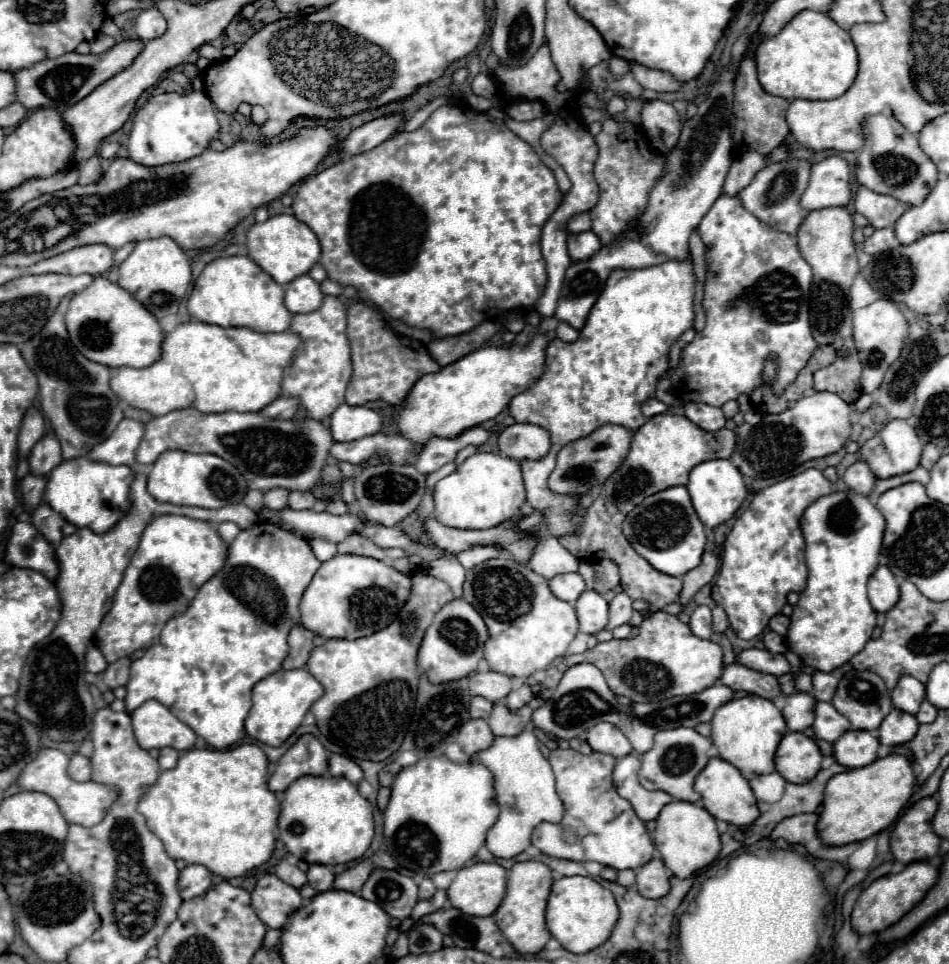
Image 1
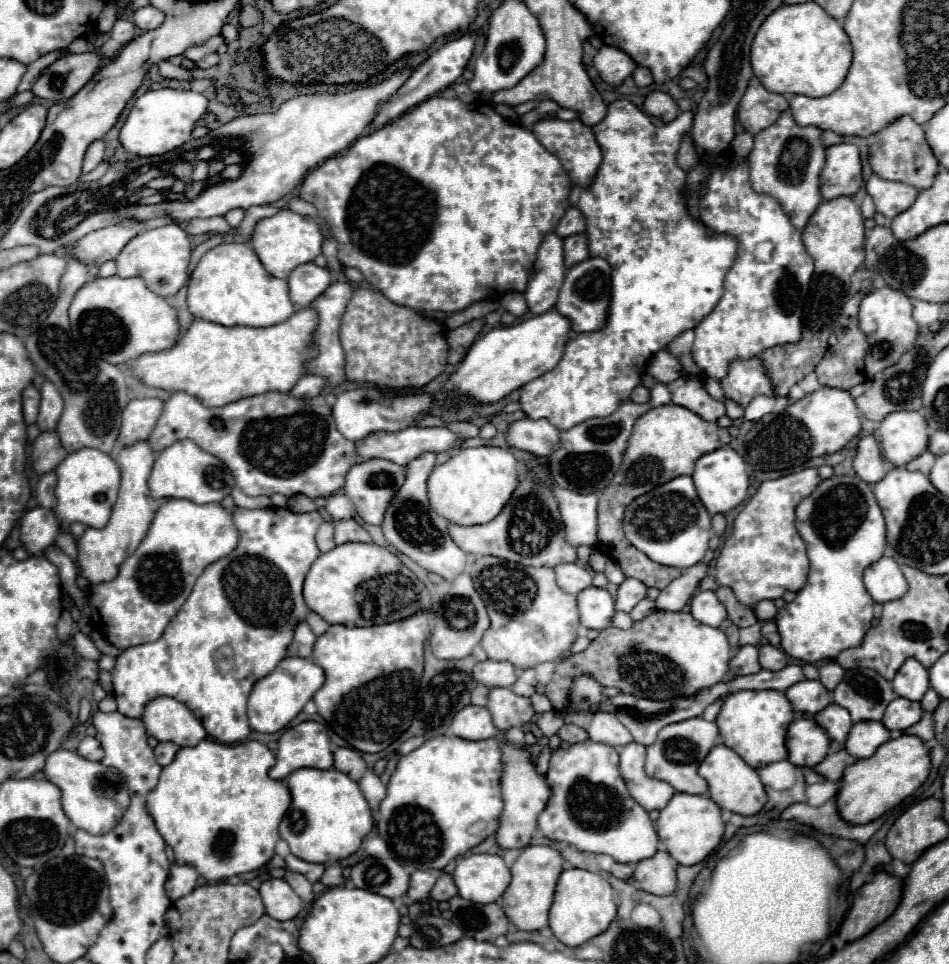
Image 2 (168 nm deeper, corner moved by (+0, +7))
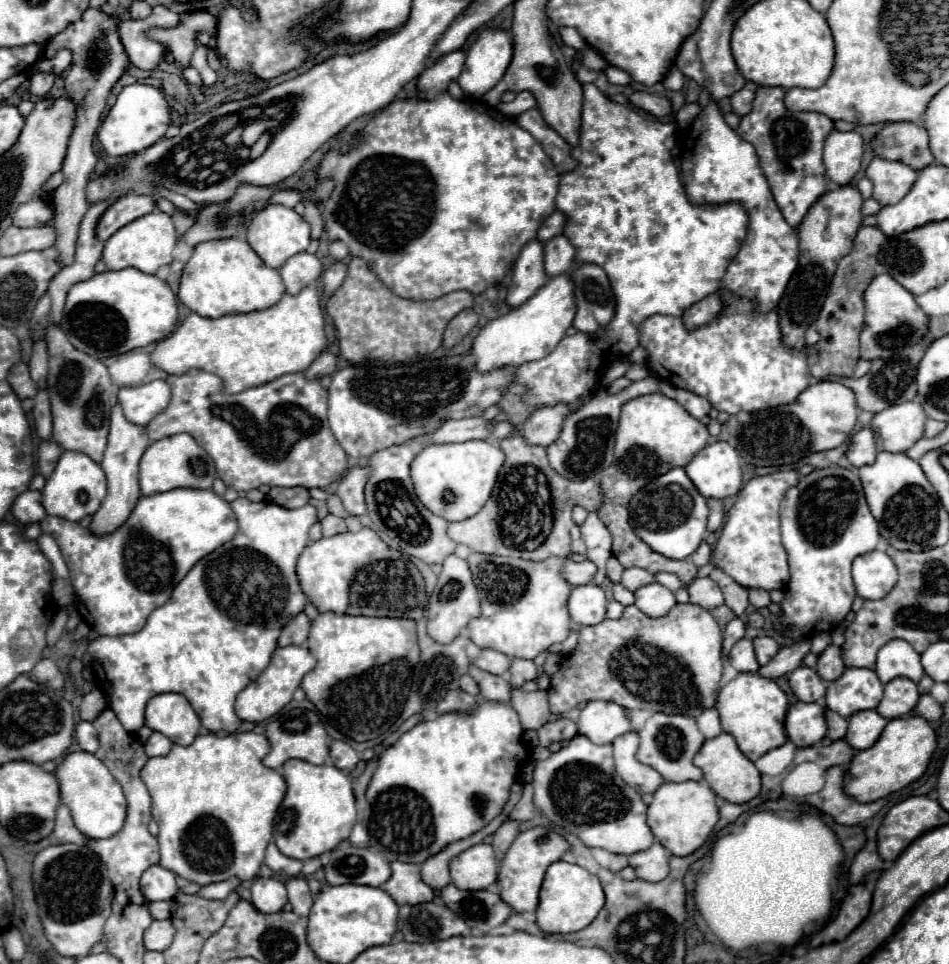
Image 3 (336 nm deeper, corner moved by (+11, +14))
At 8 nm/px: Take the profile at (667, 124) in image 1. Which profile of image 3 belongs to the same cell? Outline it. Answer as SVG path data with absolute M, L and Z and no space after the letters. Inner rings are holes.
M634 91L630 95L630 101L636 107L640 107L640 109L644 109L644 111L656 115L656 117L666 117L666 115L672 113L672 105L666 97L652 95L652 93L646 93L646 91Z

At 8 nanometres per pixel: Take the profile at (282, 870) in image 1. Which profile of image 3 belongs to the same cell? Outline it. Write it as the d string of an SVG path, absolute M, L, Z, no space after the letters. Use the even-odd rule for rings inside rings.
M290 877L286 881L288 899L292 903L292 911L300 917L306 917L312 907L312 893L308 889L308 883L304 877Z

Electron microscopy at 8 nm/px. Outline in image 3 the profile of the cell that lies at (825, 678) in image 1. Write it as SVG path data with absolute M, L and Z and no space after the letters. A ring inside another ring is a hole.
M828 645L826 651L822 655L818 655L818 665L816 671L820 673L820 679L824 681L834 681L842 675L842 671L846 669L842 657L840 657L840 647Z

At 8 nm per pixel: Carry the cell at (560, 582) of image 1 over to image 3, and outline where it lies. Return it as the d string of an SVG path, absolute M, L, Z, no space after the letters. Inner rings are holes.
M566 559L564 569L560 569L560 573L570 585L588 585L592 581L592 575L596 573L596 565L592 561L574 563L574 561Z

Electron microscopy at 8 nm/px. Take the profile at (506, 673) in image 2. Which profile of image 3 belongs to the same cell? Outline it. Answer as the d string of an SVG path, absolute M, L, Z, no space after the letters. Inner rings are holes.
M482 649L480 657L476 657L476 659L472 661L472 665L480 667L480 669L486 671L486 673L502 675L504 671L510 669L510 657L506 657L506 655L500 653L500 651L494 651L494 649Z

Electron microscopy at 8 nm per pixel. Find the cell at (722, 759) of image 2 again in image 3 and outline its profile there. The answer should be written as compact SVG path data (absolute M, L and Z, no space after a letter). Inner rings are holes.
M720 733L714 739L706 739L700 753L696 753L694 757L694 765L702 769L704 773L704 781L708 783L708 787L722 799L730 801L730 803L748 803L750 799L754 799L760 793L760 773L754 767L754 763L750 759L746 759L734 737L728 733Z

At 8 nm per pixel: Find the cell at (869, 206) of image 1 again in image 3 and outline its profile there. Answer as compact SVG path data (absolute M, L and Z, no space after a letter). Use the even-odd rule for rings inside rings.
M874 157L866 169L866 177L872 181L872 199L880 205L894 205L900 201L916 181L916 171L898 161L886 161Z

